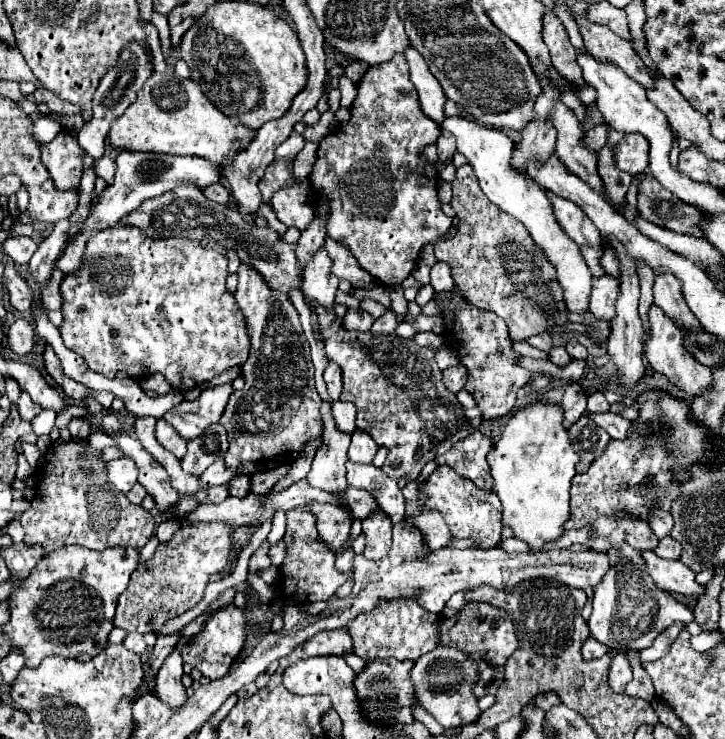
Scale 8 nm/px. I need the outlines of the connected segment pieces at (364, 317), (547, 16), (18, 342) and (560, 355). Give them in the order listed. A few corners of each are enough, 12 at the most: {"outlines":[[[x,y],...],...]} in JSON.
{"outlines":[[[348,310],[342,328],[368,332],[374,318],[368,312]],[[546,8],[542,38],[556,70],[586,88],[576,50],[556,14]],[[14,320],[6,342],[16,354],[28,354],[34,346],[34,326]],[[564,346],[552,348],[548,358],[564,366],[570,356]]]}

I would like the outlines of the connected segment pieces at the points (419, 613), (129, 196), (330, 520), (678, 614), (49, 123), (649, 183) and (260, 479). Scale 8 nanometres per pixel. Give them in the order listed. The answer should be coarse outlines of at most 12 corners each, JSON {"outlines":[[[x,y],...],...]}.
{"outlines":[[[380,600],[348,630],[362,660],[418,660],[440,616]],[[120,152],[114,182],[66,242],[56,268],[76,272],[86,242],[144,200],[218,182],[200,156]],[[310,504],[318,516],[320,538],[334,550],[348,538],[350,510]],[[640,550],[608,552],[594,588],[590,636],[626,646],[670,624],[688,606],[654,586]],[[40,116],[34,136],[42,144],[50,142],[60,130],[56,120]],[[650,172],[638,190],[642,218],[704,238],[700,212],[682,204]],[[280,464],[252,476],[252,492],[272,492],[290,472],[290,464]]]}

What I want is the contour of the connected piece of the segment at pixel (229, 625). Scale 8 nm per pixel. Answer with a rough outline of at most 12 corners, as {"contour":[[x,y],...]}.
{"contour":[[210,612],[184,662],[222,678],[246,642],[246,612]]}

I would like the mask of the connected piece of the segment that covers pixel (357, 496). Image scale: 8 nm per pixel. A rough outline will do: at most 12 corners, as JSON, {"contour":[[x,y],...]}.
{"contour":[[348,488],[342,502],[358,520],[378,510],[376,500],[358,488]]}

